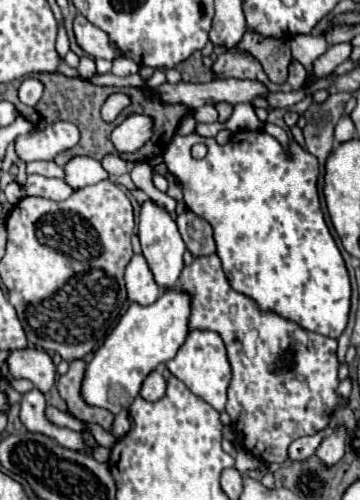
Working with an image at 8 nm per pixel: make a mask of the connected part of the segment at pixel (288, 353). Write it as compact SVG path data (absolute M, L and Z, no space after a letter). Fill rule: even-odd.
M216 254L194 258L190 266L184 266L176 286L192 294L190 330L214 330L226 344L232 366L226 412L244 434L242 446L264 464L286 462L288 444L326 428L328 414L342 404L336 394L340 384L336 340L312 334L306 346L298 344L292 338L296 324L276 312L262 312L252 298L236 292ZM250 330L258 332L254 356L240 352L242 340Z

